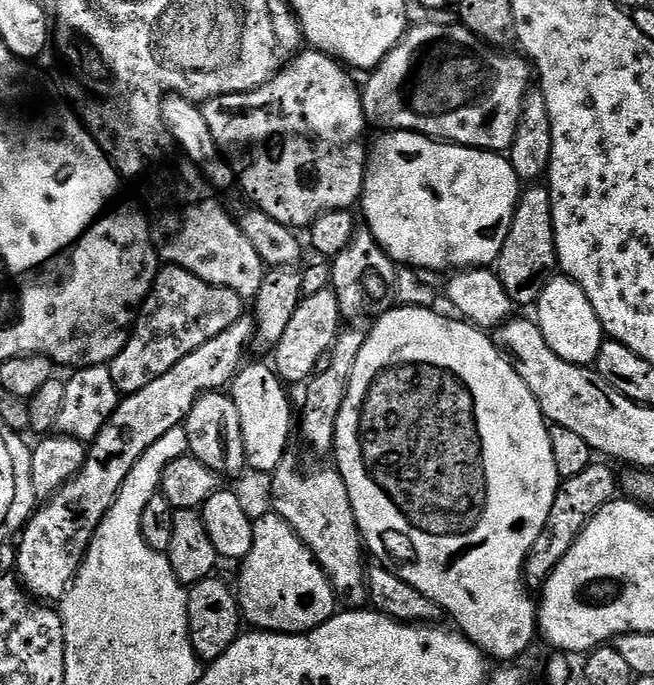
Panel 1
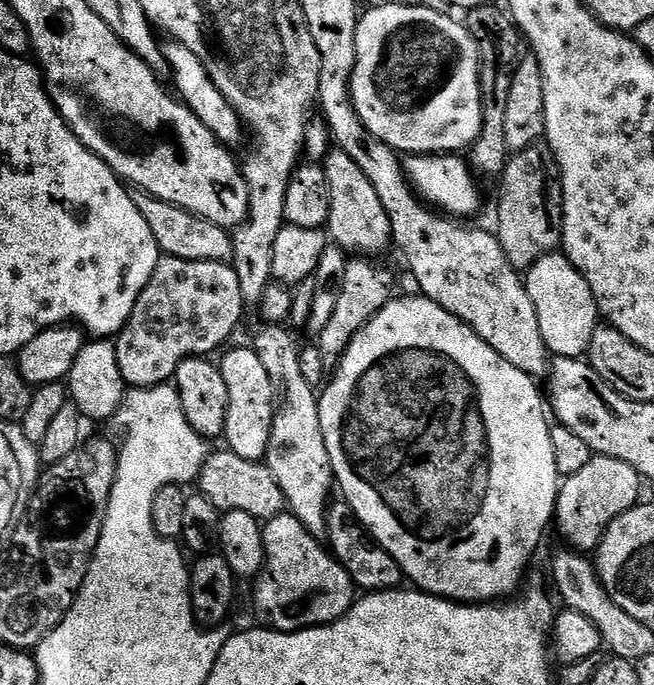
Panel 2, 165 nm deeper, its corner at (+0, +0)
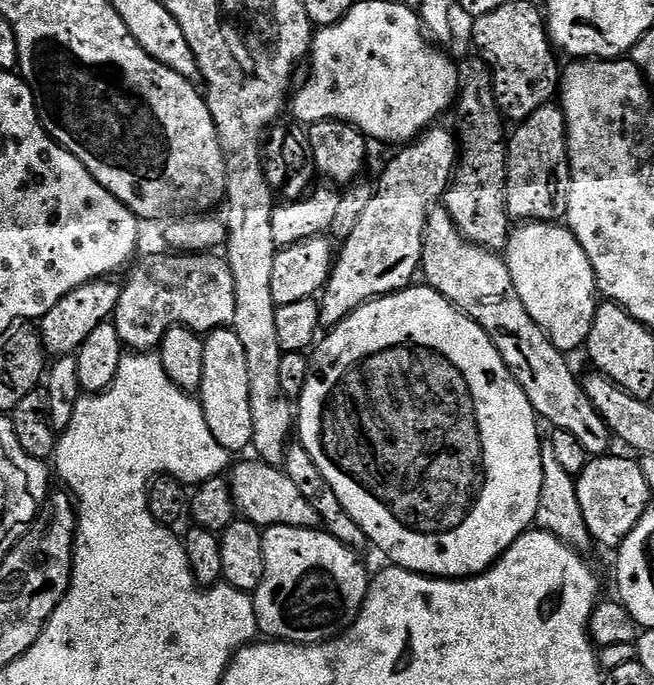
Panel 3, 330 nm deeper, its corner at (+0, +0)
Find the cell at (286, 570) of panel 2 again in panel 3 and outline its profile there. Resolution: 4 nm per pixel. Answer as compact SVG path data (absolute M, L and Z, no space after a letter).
M278 526L263 529L264 573L254 593L256 601L256 627L265 637L289 644L327 644L343 634L358 618L368 593L370 572L364 569L353 549L338 538L316 528Z

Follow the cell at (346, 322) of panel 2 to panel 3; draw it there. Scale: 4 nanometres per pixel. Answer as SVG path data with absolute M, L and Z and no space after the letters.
M433 126L427 132L420 133L415 140L403 145L400 152L384 168L380 181L375 181L376 193L370 198L366 210L360 215L350 238L342 242L338 259L332 267L332 277L324 284L324 291L319 293L320 327L324 330L337 328L340 323L354 310L363 304L369 304L380 296L389 296L392 292L403 292L413 283L412 280L421 271L420 259L424 245L424 224L428 214L437 207L438 201L448 190L448 183L452 181L452 174L458 159L458 140L441 126Z

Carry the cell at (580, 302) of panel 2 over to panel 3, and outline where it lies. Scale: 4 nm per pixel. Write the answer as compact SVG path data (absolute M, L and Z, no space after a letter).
M560 222L521 223L509 235L506 263L526 314L538 322L552 345L565 354L572 354L575 348L583 349L594 322L598 289L590 258L586 258L586 250L578 246L578 238L571 230Z

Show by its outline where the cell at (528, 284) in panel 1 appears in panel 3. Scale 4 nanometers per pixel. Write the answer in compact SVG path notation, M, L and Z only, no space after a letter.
M550 102L530 118L519 121L508 136L508 181L506 206L513 222L560 222L568 215L570 198L570 162L566 118L559 103Z

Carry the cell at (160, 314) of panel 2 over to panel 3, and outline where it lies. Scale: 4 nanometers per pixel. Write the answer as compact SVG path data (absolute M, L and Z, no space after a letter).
M220 254L167 255L146 257L131 269L132 277L123 281L114 323L121 345L132 352L151 353L159 349L171 328L189 328L192 332L207 334L215 328L231 328L234 322L234 274L230 274L227 259Z

